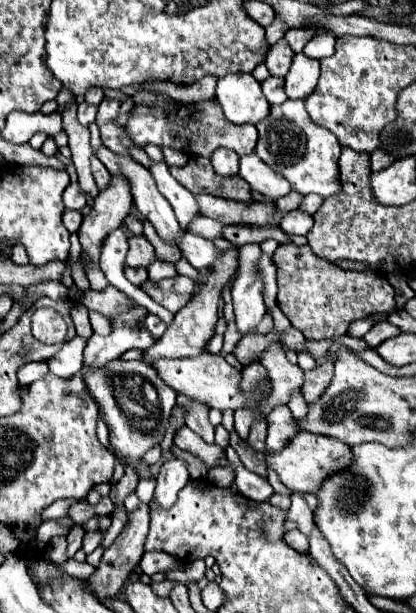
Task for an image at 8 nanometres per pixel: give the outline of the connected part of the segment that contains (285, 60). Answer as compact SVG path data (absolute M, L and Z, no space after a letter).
M281 39L279 43L275 43L269 51L267 51L267 57L265 57L265 65L269 69L271 75L275 77L285 77L291 69L291 63L293 63L293 51L291 47Z

